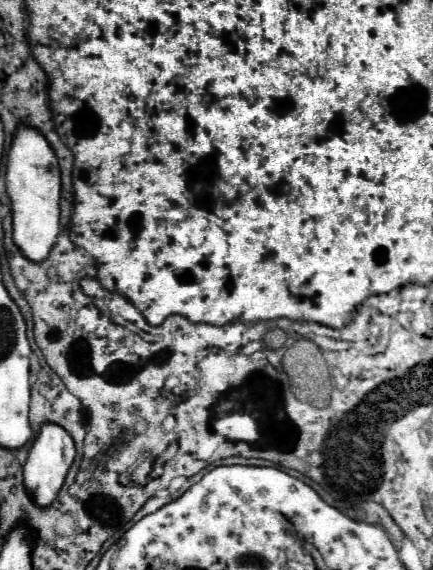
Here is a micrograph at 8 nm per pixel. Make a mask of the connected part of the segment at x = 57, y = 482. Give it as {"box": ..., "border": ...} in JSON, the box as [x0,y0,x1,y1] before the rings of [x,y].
{"box":[24,423,76,507],"border":[[[44,423],[38,437],[32,443],[32,449],[28,453],[26,465],[24,465],[24,487],[30,491],[32,501],[38,507],[50,507],[64,483],[64,477],[74,461],[76,449],[74,449],[74,441],[72,437],[58,425],[54,423]]]}

